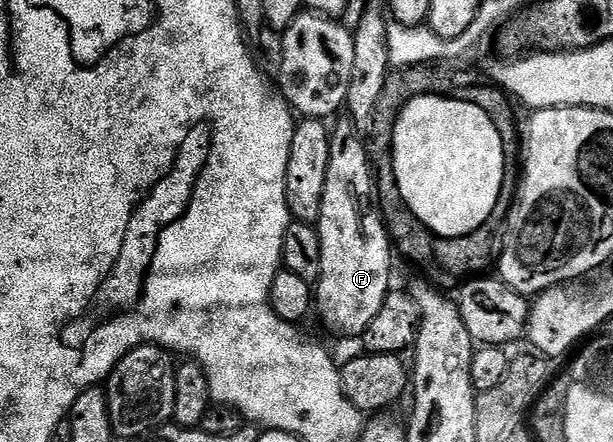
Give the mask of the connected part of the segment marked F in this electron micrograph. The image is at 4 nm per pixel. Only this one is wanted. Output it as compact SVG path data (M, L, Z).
M337 119L330 135L330 166L326 166L326 190L322 190L322 214L318 221L321 248L321 270L314 284L314 312L336 336L363 337L366 326L374 322L382 302L388 297L392 280L392 256L394 249L384 227L383 215L372 205L374 193L374 169L370 163L370 152L360 141L361 133L351 119Z

